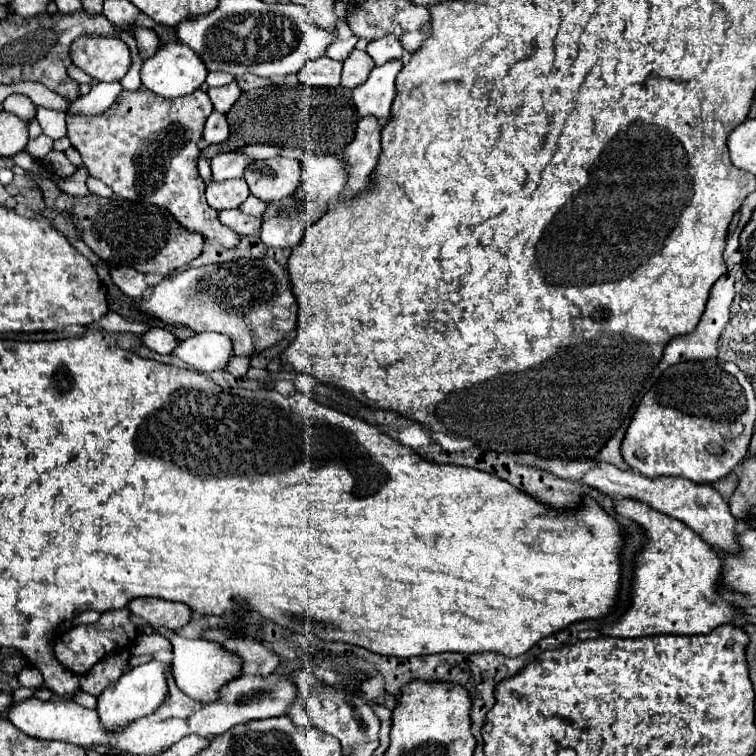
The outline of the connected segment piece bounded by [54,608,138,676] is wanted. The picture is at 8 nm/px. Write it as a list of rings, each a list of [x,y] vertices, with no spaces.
[[[128,608],[122,610],[114,610],[114,612],[106,612],[100,616],[100,620],[96,624],[88,624],[88,626],[74,626],[68,632],[64,632],[54,646],[54,656],[58,658],[58,662],[62,666],[66,666],[68,670],[72,670],[74,674],[86,674],[96,662],[100,662],[104,656],[108,656],[110,652],[114,652],[120,646],[126,646],[128,642],[132,642],[132,638],[138,636],[138,628],[136,624],[130,620],[132,612],[128,612]]]

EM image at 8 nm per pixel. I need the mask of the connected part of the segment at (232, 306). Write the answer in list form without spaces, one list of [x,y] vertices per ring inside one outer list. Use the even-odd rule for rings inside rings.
[[[272,258],[260,260],[232,260],[224,264],[210,264],[200,268],[190,268],[178,272],[170,278],[164,278],[152,288],[146,298],[136,300],[136,306],[168,324],[186,324],[194,332],[222,332],[234,340],[234,354],[252,354],[254,350],[262,352],[264,348],[280,342],[296,324],[298,324],[298,300],[290,290],[288,272]]]

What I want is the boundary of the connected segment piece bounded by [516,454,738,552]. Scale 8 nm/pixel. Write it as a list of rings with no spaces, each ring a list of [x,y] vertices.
[[[516,454],[518,462],[536,470],[544,470],[550,472],[562,480],[574,480],[574,482],[582,482],[590,488],[600,490],[606,496],[618,496],[618,498],[636,498],[646,502],[648,506],[652,506],[654,510],[660,510],[680,522],[684,522],[686,526],[690,526],[696,534],[702,536],[704,542],[708,542],[712,548],[722,548],[726,552],[738,552],[738,544],[736,544],[736,532],[734,532],[734,516],[728,510],[728,504],[724,502],[724,498],[710,486],[710,484],[694,484],[692,480],[686,478],[646,478],[634,470],[618,470],[612,464],[606,462],[596,462],[596,460],[560,460],[556,456],[546,458],[546,456],[538,456],[538,454]]]

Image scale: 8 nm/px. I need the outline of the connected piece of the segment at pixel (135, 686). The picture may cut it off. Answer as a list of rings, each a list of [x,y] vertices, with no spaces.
[[[150,660],[148,664],[128,668],[116,682],[112,682],[100,696],[98,696],[98,716],[102,724],[108,730],[116,730],[122,724],[128,724],[130,720],[136,720],[140,716],[152,714],[168,696],[168,674],[172,672],[172,664]]]

